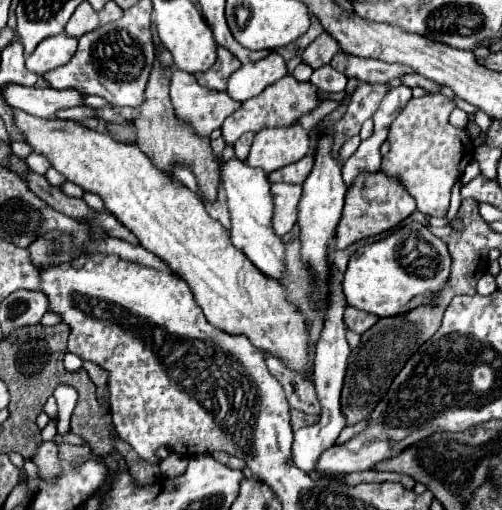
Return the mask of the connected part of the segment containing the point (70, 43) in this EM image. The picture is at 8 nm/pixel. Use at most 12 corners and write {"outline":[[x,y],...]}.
{"outline":[[62,32],[42,40],[26,68],[44,74],[70,62],[76,38]]}

